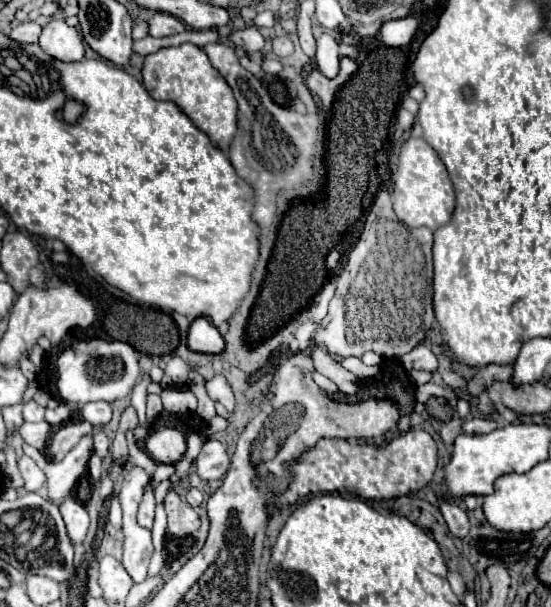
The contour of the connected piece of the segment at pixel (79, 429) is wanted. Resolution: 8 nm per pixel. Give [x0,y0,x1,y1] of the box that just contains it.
[50,421,94,461]

